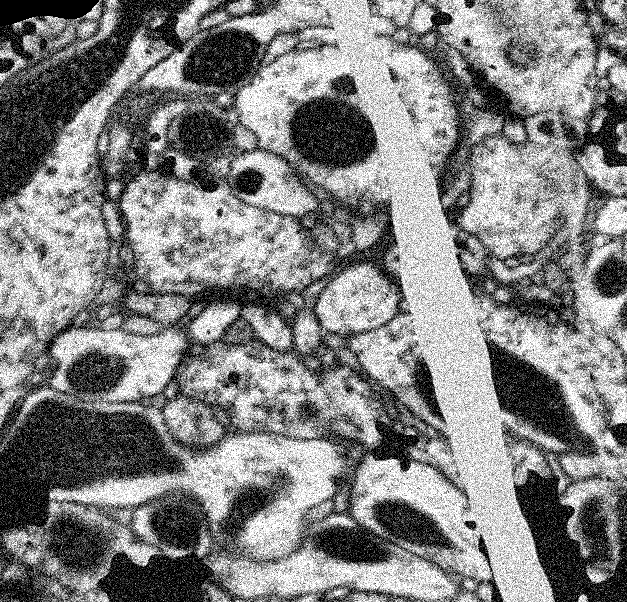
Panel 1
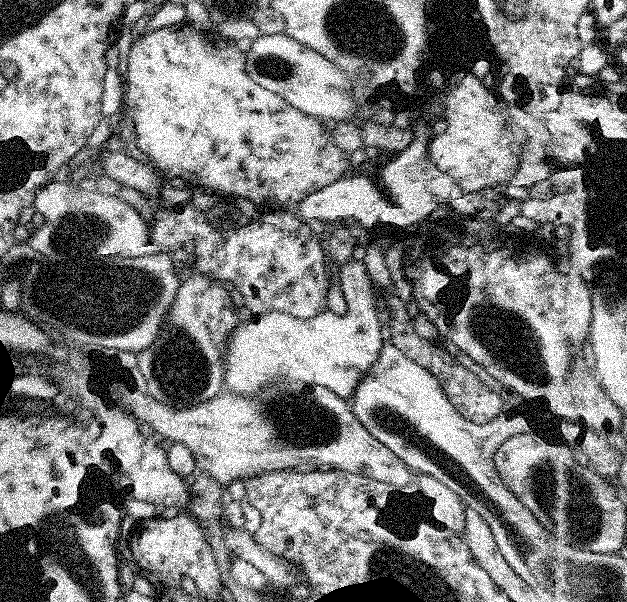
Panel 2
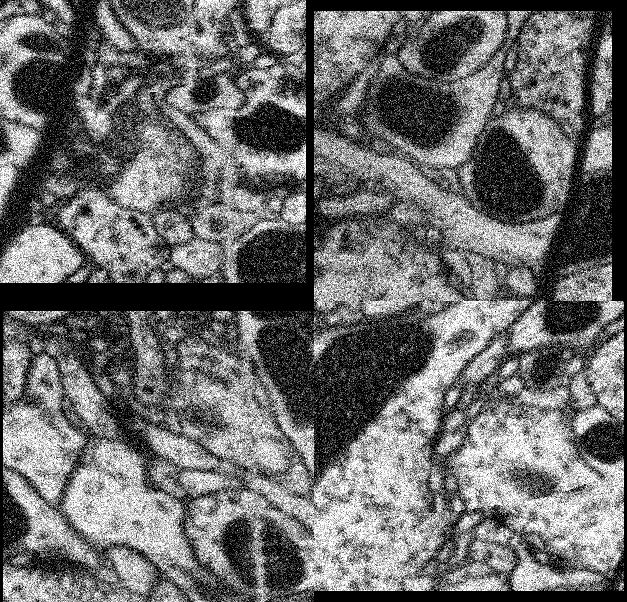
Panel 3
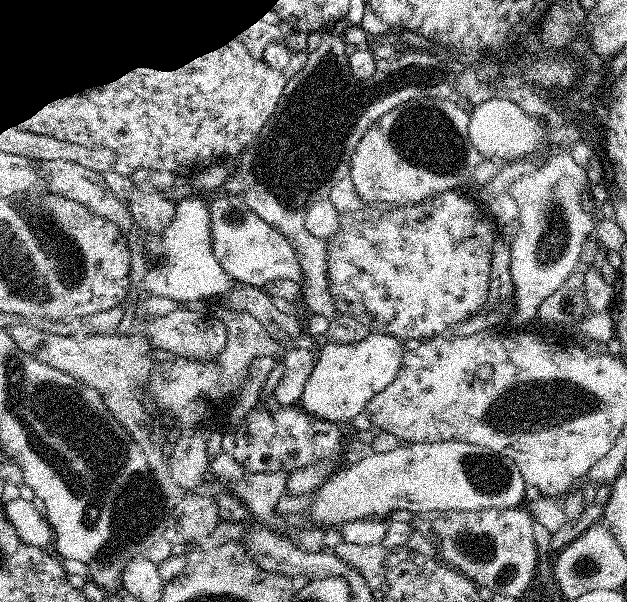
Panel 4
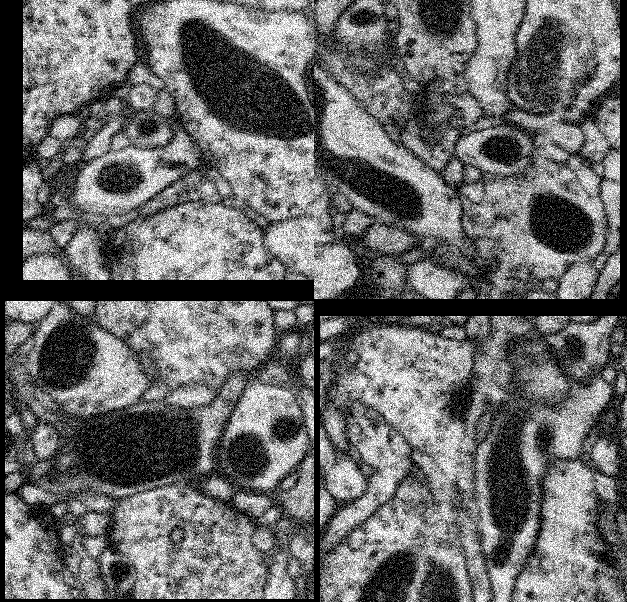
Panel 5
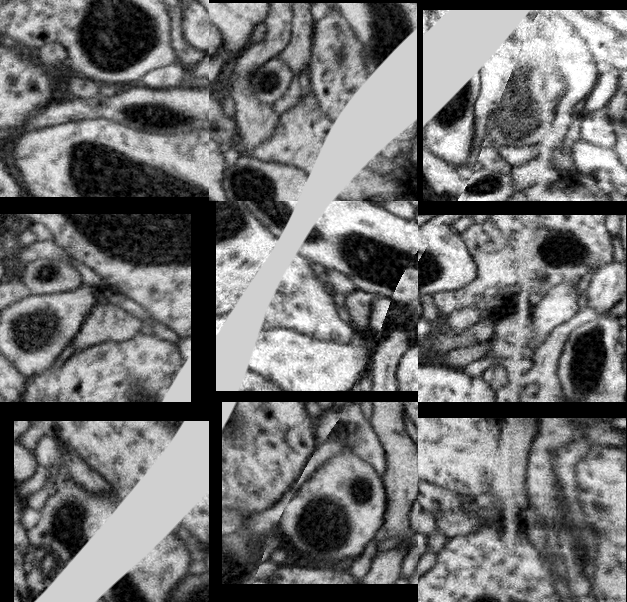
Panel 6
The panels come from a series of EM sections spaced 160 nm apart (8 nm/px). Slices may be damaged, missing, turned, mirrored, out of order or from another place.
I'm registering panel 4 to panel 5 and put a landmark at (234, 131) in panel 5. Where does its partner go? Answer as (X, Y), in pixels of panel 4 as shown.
(510, 372)

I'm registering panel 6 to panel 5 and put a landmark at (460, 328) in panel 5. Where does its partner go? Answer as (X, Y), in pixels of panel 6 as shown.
(478, 357)

